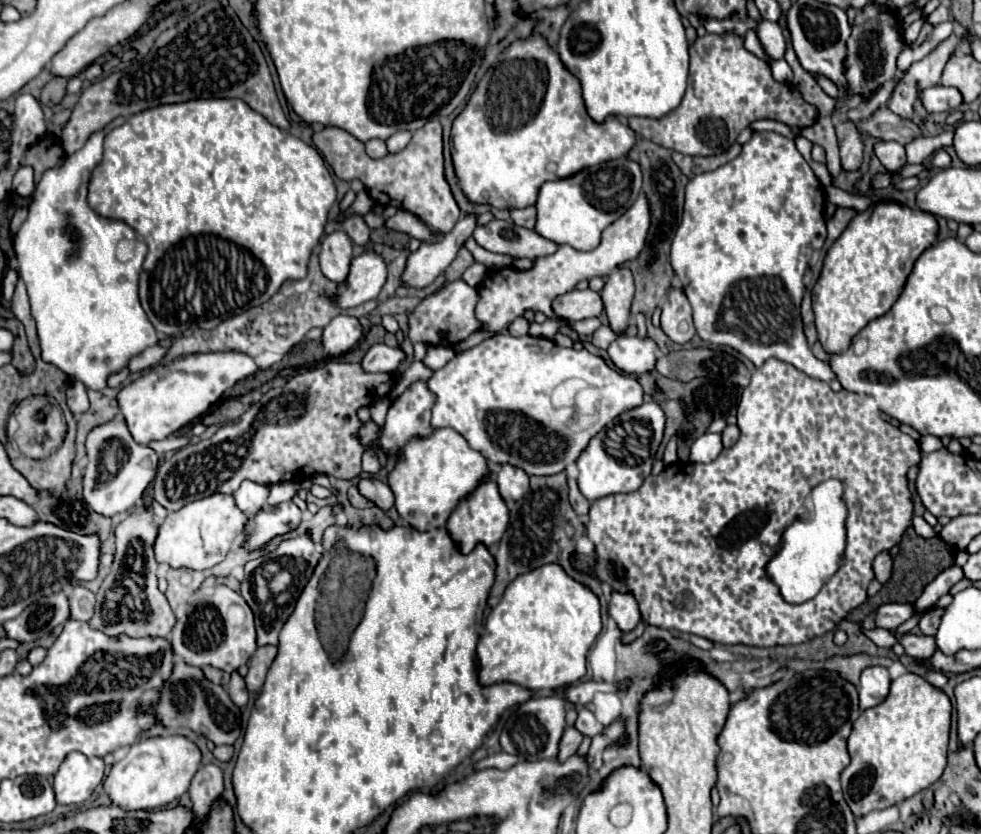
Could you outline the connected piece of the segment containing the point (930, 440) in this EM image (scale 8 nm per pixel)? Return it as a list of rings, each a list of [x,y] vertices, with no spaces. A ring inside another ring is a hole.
[[[931,435],[923,436],[919,443],[922,450],[922,454],[928,454],[943,447],[941,438]]]

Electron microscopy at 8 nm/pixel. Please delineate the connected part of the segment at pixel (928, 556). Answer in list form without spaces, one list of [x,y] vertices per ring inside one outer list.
[[[910,526],[904,532],[904,538],[900,540],[900,552],[894,556],[894,568],[892,568],[892,578],[882,586],[878,592],[880,602],[900,602],[900,604],[912,604],[916,598],[922,594],[922,590],[946,568],[954,566],[954,546],[946,544],[942,538],[920,538],[914,528]]]

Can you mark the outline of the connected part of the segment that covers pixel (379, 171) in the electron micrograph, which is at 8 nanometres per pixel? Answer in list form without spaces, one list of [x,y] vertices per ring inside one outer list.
[[[428,120],[418,132],[414,132],[410,144],[404,150],[398,154],[386,154],[378,160],[366,154],[364,142],[356,140],[342,128],[324,128],[322,132],[314,132],[312,140],[324,160],[332,166],[334,174],[348,182],[358,178],[376,204],[408,210],[434,230],[442,234],[452,232],[460,218],[460,208],[444,176],[444,140],[440,120]]]

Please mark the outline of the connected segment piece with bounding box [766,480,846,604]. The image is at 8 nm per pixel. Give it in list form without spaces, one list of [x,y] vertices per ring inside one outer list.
[[[826,480],[812,490],[812,514],[808,522],[794,522],[788,526],[782,538],[780,552],[768,562],[768,576],[780,586],[786,602],[806,602],[814,598],[824,582],[840,568],[846,548],[846,506],[842,502],[842,484],[838,480]]]

